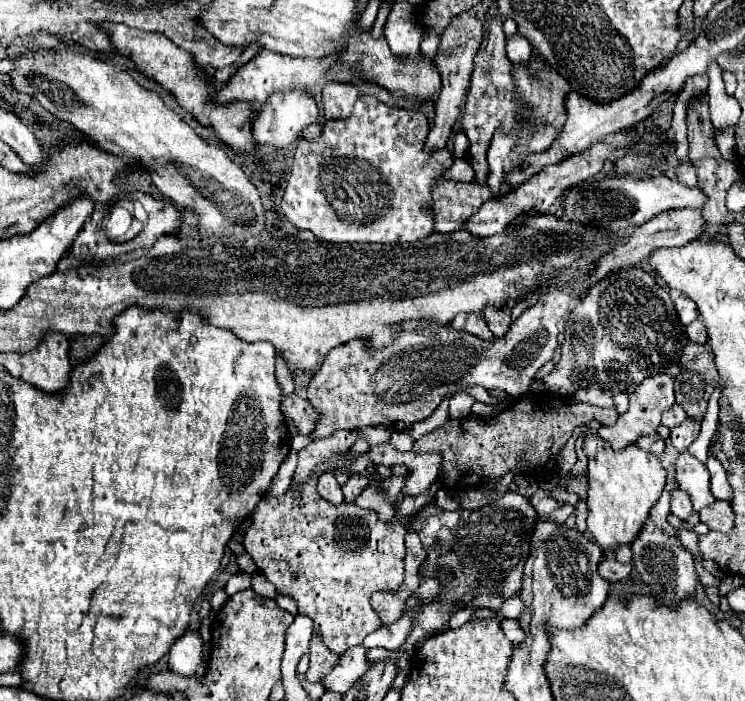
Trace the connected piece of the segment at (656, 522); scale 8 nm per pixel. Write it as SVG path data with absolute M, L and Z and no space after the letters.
M664 490L662 498L656 502L654 510L650 510L650 518L646 520L646 526L638 534L638 538L632 542L632 552L634 552L634 568L640 572L642 580L650 586L652 596L658 598L668 608L678 608L684 600L694 598L696 586L700 582L700 576L694 568L694 556L690 550L686 550L676 534L676 530L668 524L666 516L670 514L670 498L672 490Z

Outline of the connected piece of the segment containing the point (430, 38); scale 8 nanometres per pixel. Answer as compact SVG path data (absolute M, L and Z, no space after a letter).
M429 32L425 39L420 44L420 50L422 53L431 57L437 52L440 43L440 38L435 32Z

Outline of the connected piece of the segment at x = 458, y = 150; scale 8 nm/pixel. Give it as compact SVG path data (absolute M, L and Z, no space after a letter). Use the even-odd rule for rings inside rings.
M454 130L454 138L452 140L454 140L454 156L456 158L464 158L469 147L467 136L460 130Z

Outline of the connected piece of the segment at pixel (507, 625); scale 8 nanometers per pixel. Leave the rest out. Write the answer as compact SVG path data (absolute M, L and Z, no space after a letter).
M510 618L510 620L504 620L504 622L502 622L502 630L504 630L506 638L508 638L516 648L520 648L520 646L524 644L524 640L526 640L526 632L522 630L518 618L514 618L514 620L512 620L512 618Z

